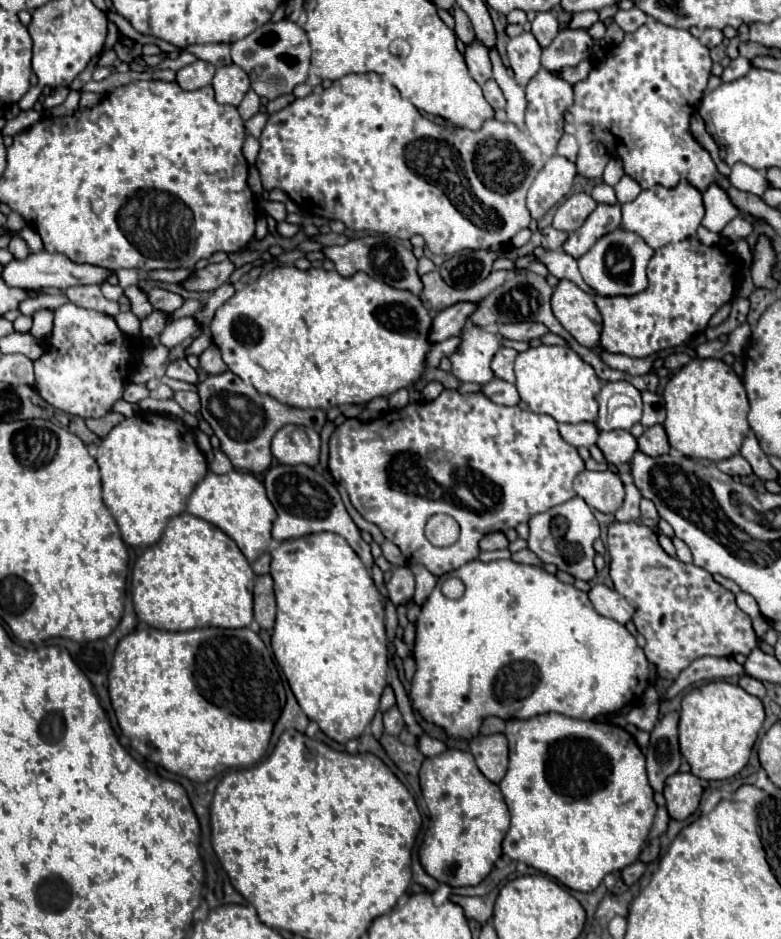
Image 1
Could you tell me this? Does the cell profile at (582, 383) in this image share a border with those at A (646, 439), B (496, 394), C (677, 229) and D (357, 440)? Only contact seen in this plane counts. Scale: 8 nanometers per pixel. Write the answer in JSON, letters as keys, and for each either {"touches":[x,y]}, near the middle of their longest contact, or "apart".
{"A":"apart","B":{"touches":[517,391]},"C":"apart","D":{"touches":[544,413]}}

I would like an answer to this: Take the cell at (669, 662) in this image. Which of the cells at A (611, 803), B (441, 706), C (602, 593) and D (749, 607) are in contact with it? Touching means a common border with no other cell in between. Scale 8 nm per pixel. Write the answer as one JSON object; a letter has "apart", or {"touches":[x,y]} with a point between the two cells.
{"A":"apart","B":{"touches":[645,656]},"C":{"touches":[625,599]},"D":{"touches":[741,609]}}

